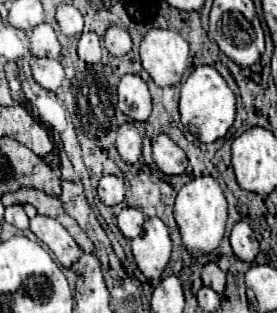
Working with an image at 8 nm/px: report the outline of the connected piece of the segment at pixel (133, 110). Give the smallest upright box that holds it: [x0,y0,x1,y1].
[117,75,151,121]

